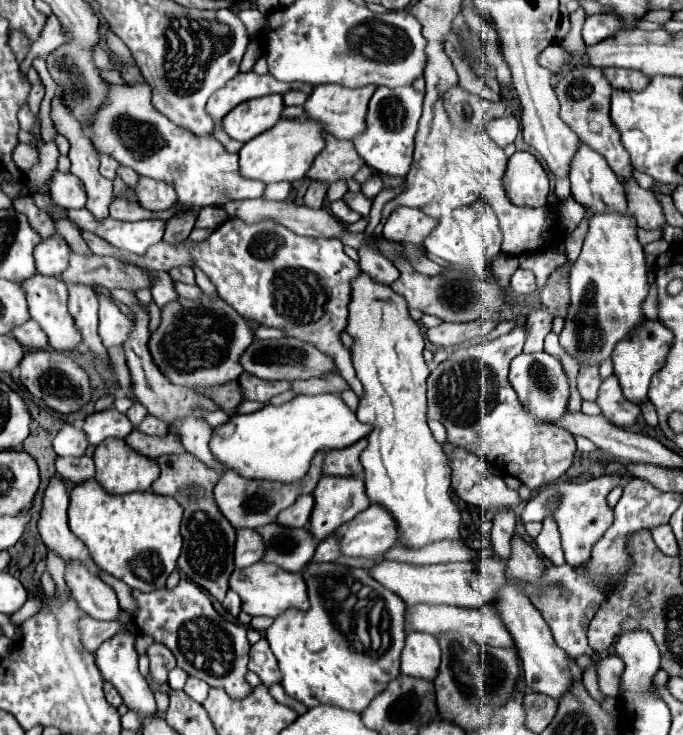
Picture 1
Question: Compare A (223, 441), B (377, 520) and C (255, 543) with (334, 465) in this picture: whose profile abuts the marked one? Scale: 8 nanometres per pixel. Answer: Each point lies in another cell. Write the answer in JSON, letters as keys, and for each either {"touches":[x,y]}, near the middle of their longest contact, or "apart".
{"A":{"touches":[344,447]},"B":"apart","C":"apart"}

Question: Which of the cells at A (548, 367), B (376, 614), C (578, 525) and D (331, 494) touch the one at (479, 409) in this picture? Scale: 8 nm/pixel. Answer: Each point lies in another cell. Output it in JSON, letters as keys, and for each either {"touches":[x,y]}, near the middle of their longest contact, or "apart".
{"A":{"touches":[519,398]},"B":"apart","C":{"touches":[547,484]},"D":"apart"}

